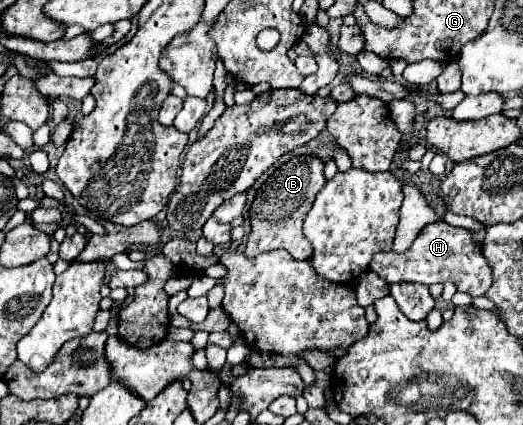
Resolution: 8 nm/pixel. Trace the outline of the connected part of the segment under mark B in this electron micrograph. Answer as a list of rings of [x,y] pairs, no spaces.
[[[293,156],[289,162],[281,164],[275,172],[271,172],[249,206],[251,232],[245,246],[245,256],[255,258],[261,252],[285,248],[295,260],[309,260],[311,244],[303,236],[301,224],[307,212],[311,210],[315,192],[319,192],[323,184],[323,160],[319,156]]]

